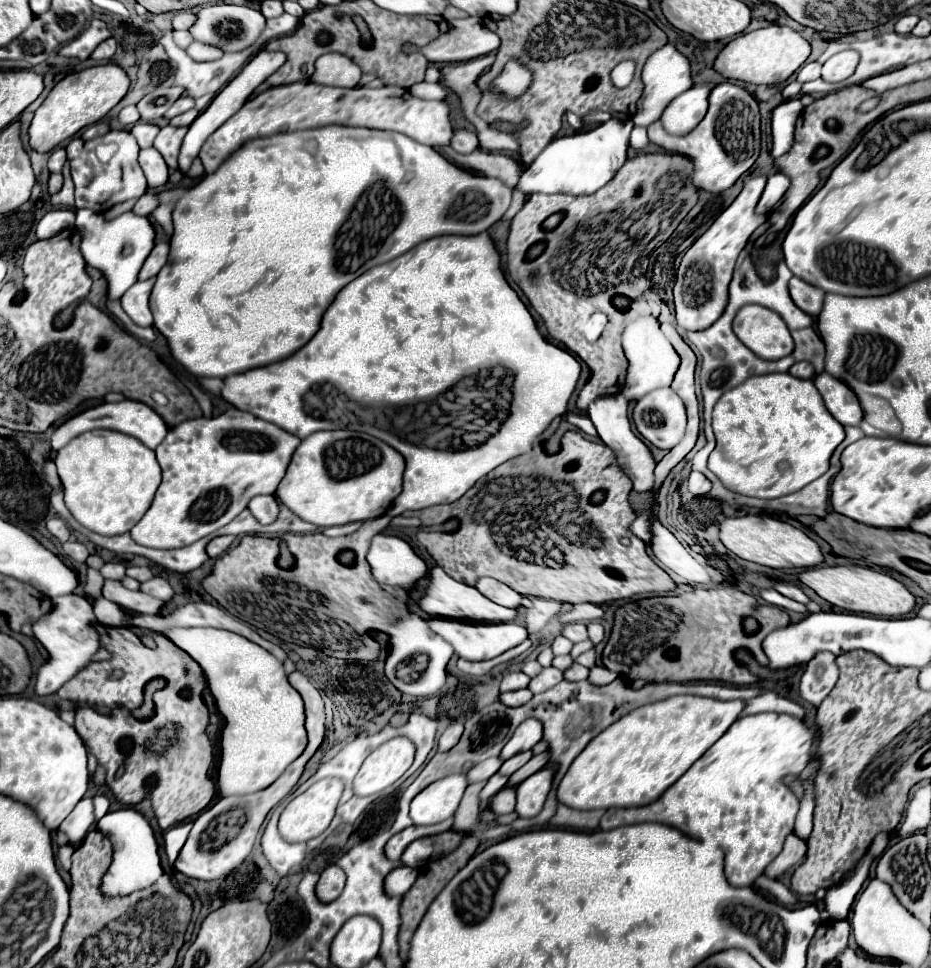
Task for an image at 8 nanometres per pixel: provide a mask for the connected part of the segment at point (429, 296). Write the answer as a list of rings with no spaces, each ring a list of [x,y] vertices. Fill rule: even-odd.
[[[483,231],[483,235],[471,237],[441,235],[427,239],[397,259],[365,271],[339,291],[323,315],[321,331],[305,347],[275,365],[227,377],[221,395],[237,409],[275,423],[299,439],[323,429],[351,429],[389,443],[405,457],[407,469],[403,491],[387,513],[405,513],[429,505],[453,503],[489,471],[531,451],[535,437],[555,417],[567,413],[579,375],[579,361],[547,343],[537,331],[531,313],[505,281],[499,253],[491,237]],[[495,365],[509,367],[515,377],[509,417],[487,443],[479,443],[479,447],[455,447],[459,439],[447,439],[443,435],[443,427],[447,427],[447,411],[443,407],[475,407],[475,403],[471,403],[467,391],[451,391],[451,387],[471,371]]]

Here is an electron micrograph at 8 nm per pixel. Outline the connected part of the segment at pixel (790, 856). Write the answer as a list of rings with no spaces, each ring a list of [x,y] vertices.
[[[789,835],[787,841],[785,841],[785,847],[781,851],[781,855],[765,869],[765,875],[771,877],[771,879],[777,879],[781,873],[785,873],[789,867],[793,867],[795,863],[799,863],[805,855],[807,847],[805,847],[805,841],[799,839],[797,835]]]

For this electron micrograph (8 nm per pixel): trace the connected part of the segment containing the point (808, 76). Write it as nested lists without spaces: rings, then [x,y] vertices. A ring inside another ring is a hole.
[[[813,61],[813,63],[805,63],[799,73],[797,73],[797,81],[799,83],[805,83],[805,81],[813,81],[813,79],[819,79],[821,77],[821,63]]]

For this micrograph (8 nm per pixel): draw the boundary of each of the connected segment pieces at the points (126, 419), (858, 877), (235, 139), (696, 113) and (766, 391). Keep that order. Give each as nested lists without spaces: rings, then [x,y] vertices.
[[[121,401],[121,403],[101,403],[97,407],[91,407],[71,419],[67,419],[63,425],[59,425],[51,437],[51,447],[53,451],[59,451],[61,447],[65,447],[71,439],[79,437],[81,433],[87,433],[87,431],[93,431],[93,429],[109,429],[109,431],[119,431],[119,433],[125,433],[125,435],[131,435],[135,439],[139,439],[143,445],[147,445],[149,449],[155,449],[163,437],[167,435],[167,425],[165,421],[151,409],[147,407],[145,403],[139,403],[139,401]]]
[[[867,851],[863,855],[863,859],[857,863],[857,869],[853,873],[845,875],[845,879],[841,883],[827,889],[823,903],[825,903],[825,911],[831,915],[831,919],[847,919],[847,913],[849,913],[857,893],[861,891],[865,879],[869,877],[873,859],[875,859],[873,853]]]
[[[297,81],[291,85],[279,85],[263,91],[261,95],[249,99],[241,111],[237,111],[225,125],[221,125],[203,145],[199,157],[203,161],[205,173],[217,171],[217,167],[233,155],[243,143],[259,137],[271,137],[287,131],[317,129],[323,125],[355,125],[369,129],[389,129],[409,135],[423,145],[443,147],[449,145],[453,127],[449,123],[449,107],[445,101],[423,101],[413,97],[403,87],[325,87],[309,81]]]
[[[693,85],[689,91],[675,97],[661,115],[663,129],[671,135],[687,135],[707,113],[707,85]]]
[[[789,373],[749,377],[741,385],[729,389],[715,403],[713,433],[717,437],[717,447],[709,455],[709,469],[729,491],[761,499],[777,499],[795,493],[811,481],[819,479],[829,469],[833,451],[845,439],[843,425],[837,423],[835,417],[827,411],[813,381],[803,381]]]

